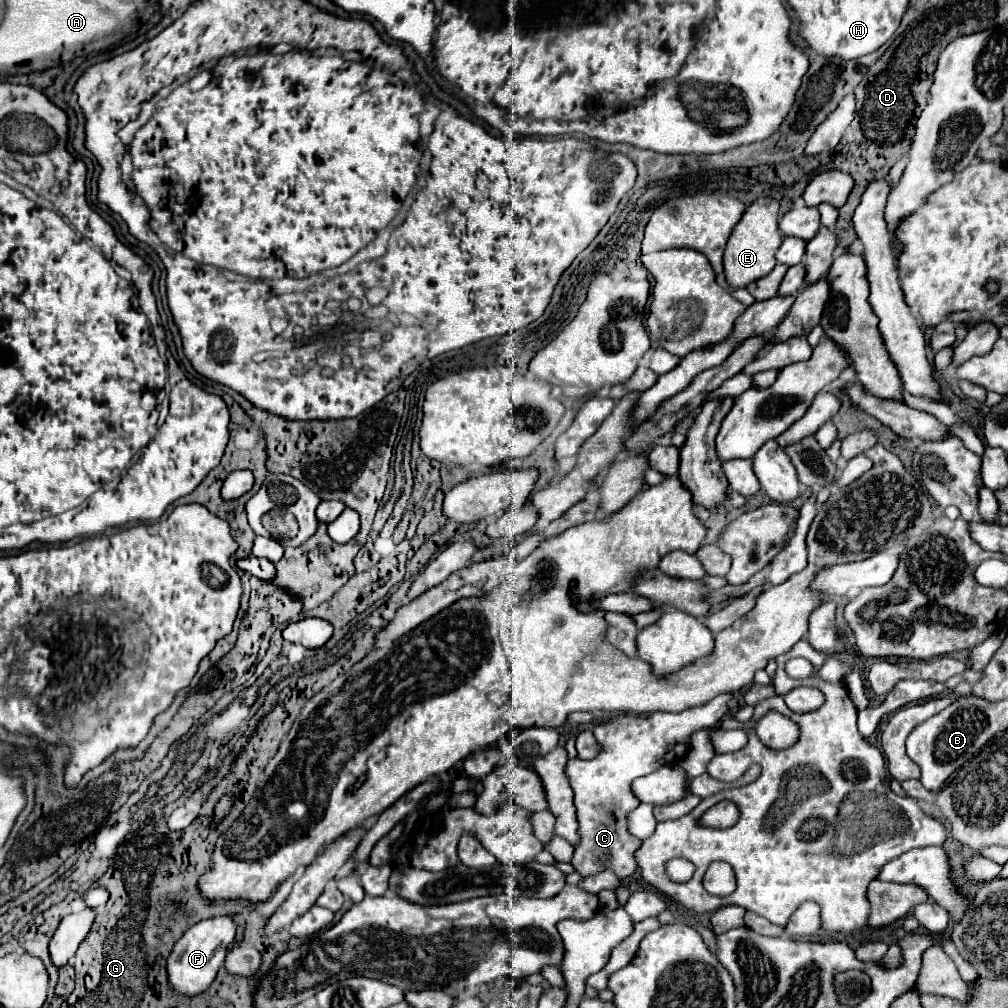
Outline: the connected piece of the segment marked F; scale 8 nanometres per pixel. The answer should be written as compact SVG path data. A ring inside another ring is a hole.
M210 917L192 925L180 937L180 941L176 941L166 961L170 989L182 997L194 997L204 993L212 985L218 969L224 965L228 945L234 941L234 935L236 935L236 923L230 917Z

